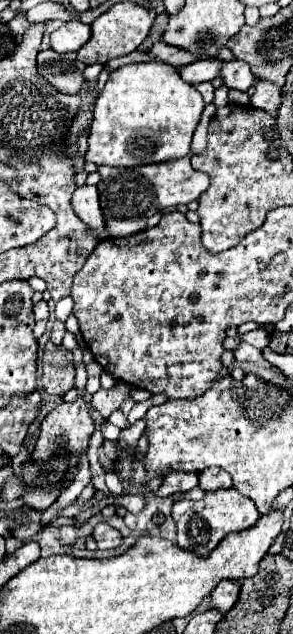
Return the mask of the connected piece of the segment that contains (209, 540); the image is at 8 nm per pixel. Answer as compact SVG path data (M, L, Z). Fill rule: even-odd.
M231 487L209 491L201 501L175 501L173 519L177 523L177 545L185 551L195 553L197 557L207 557L227 533L239 533L253 527L259 519L259 511L253 501L249 501Z

